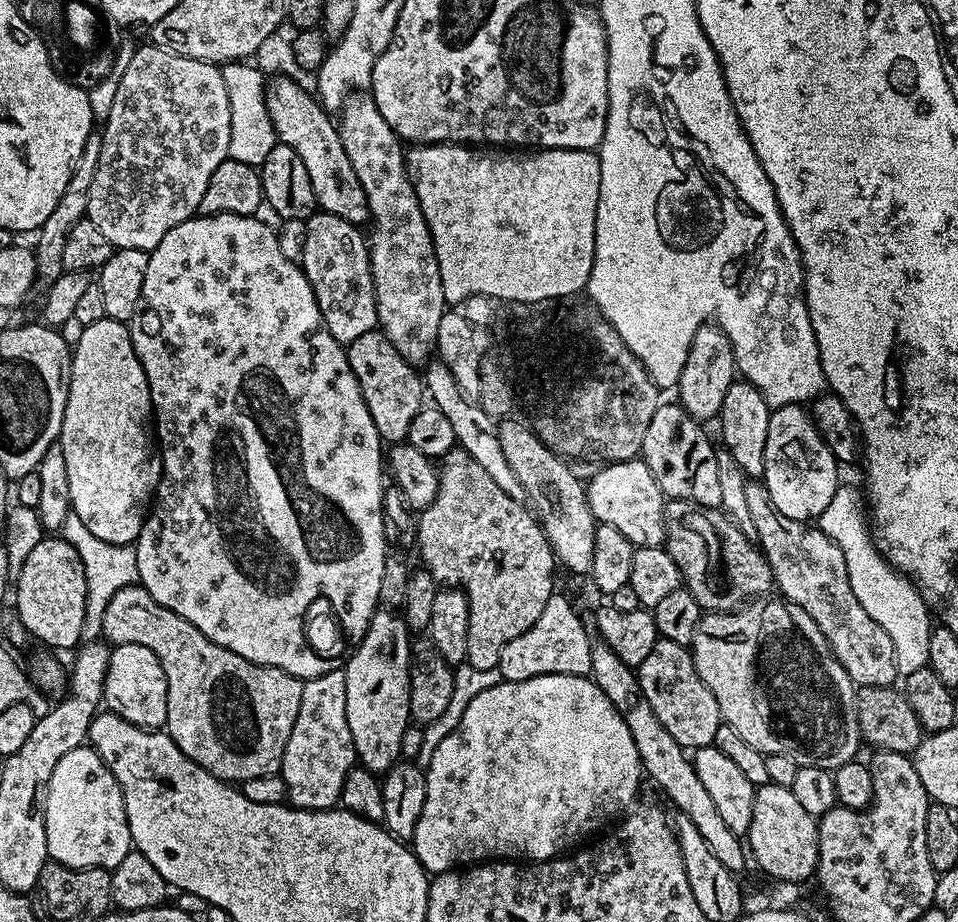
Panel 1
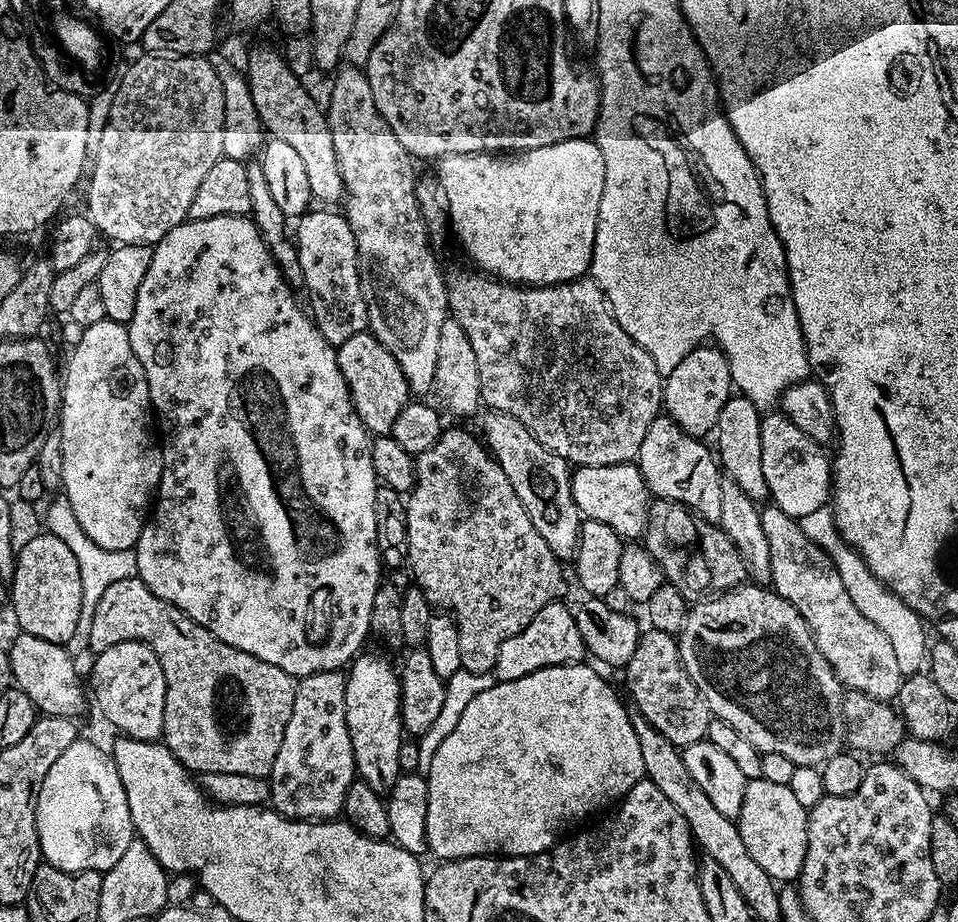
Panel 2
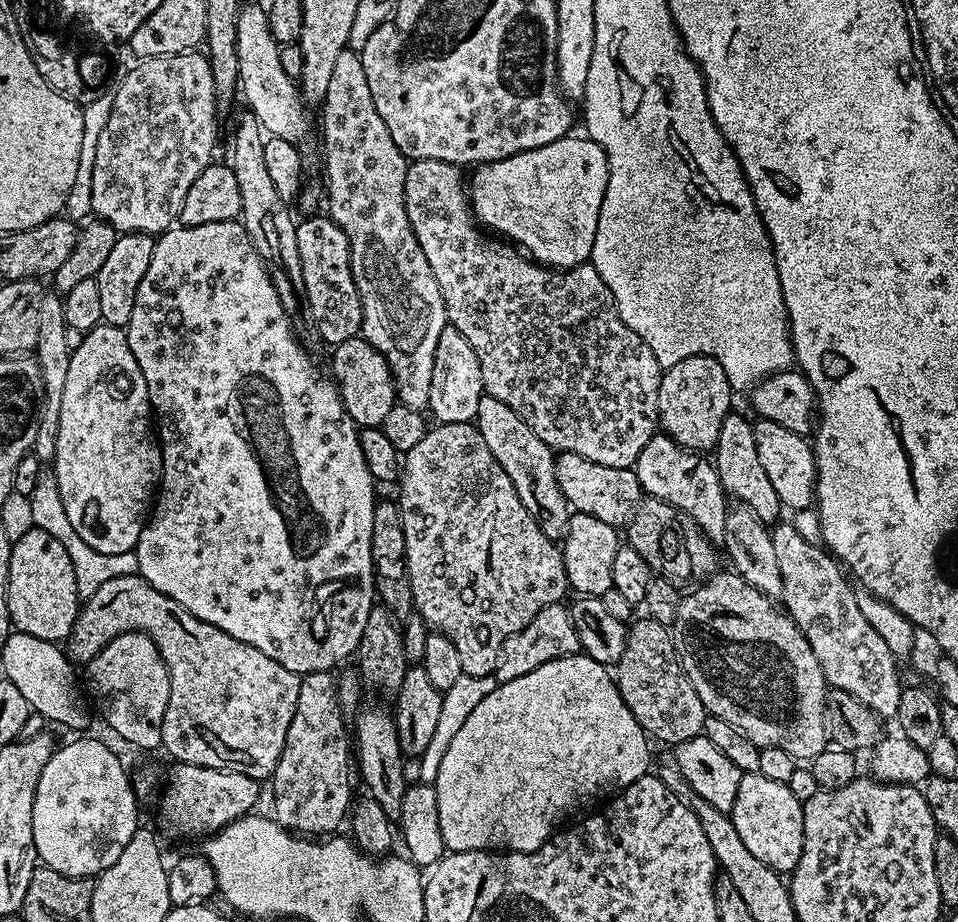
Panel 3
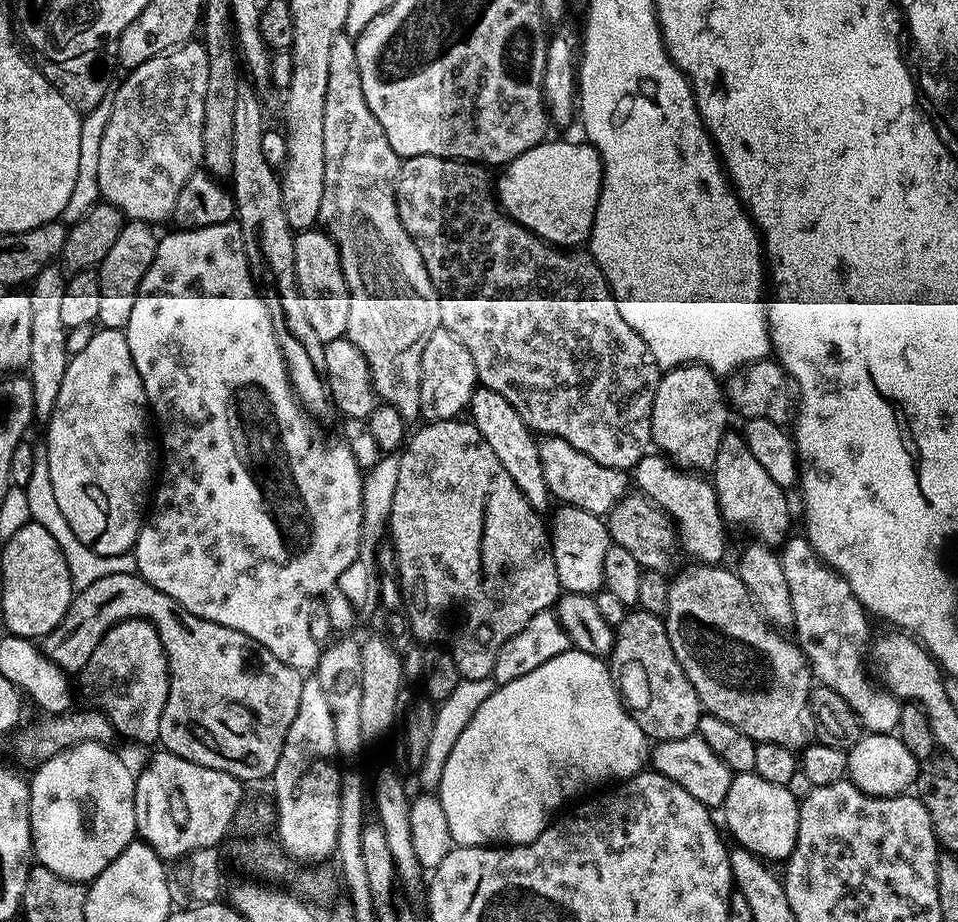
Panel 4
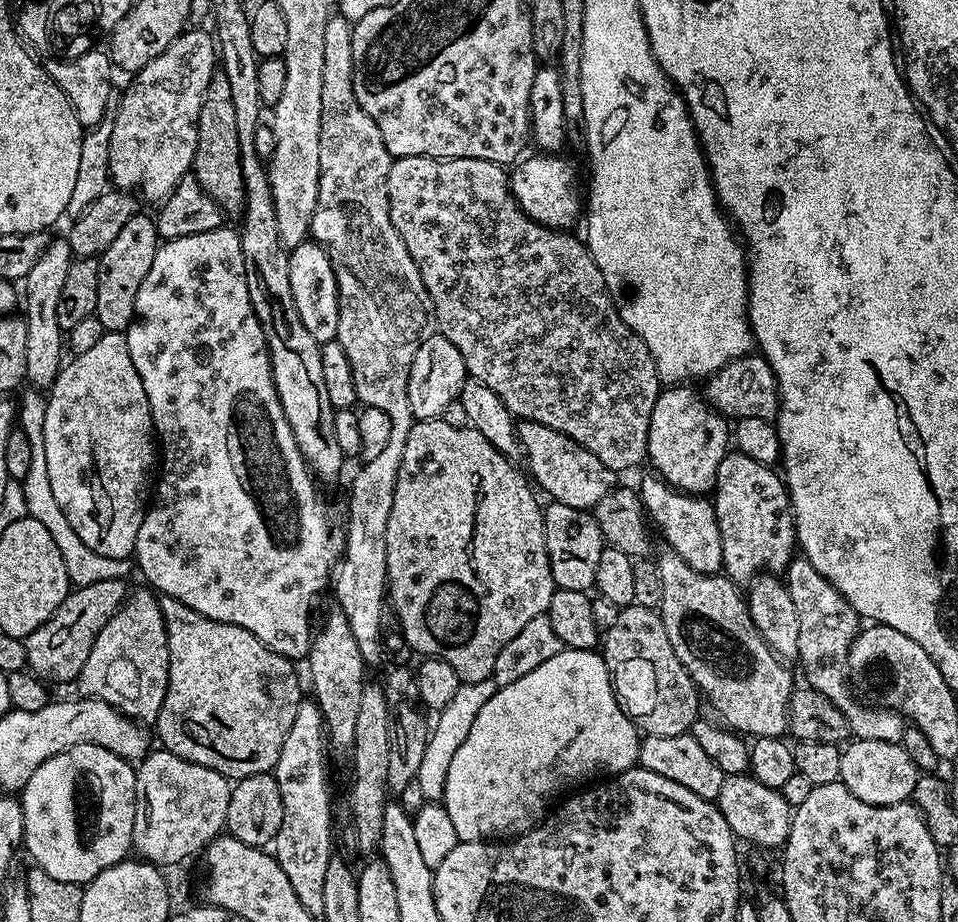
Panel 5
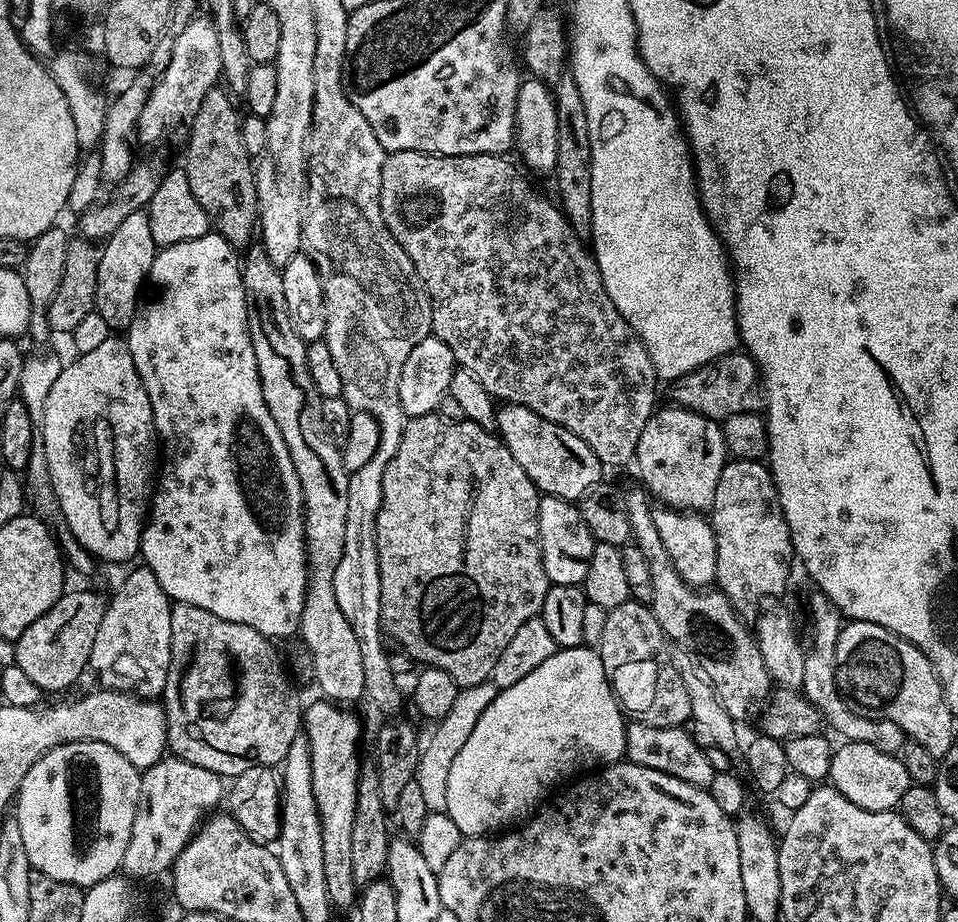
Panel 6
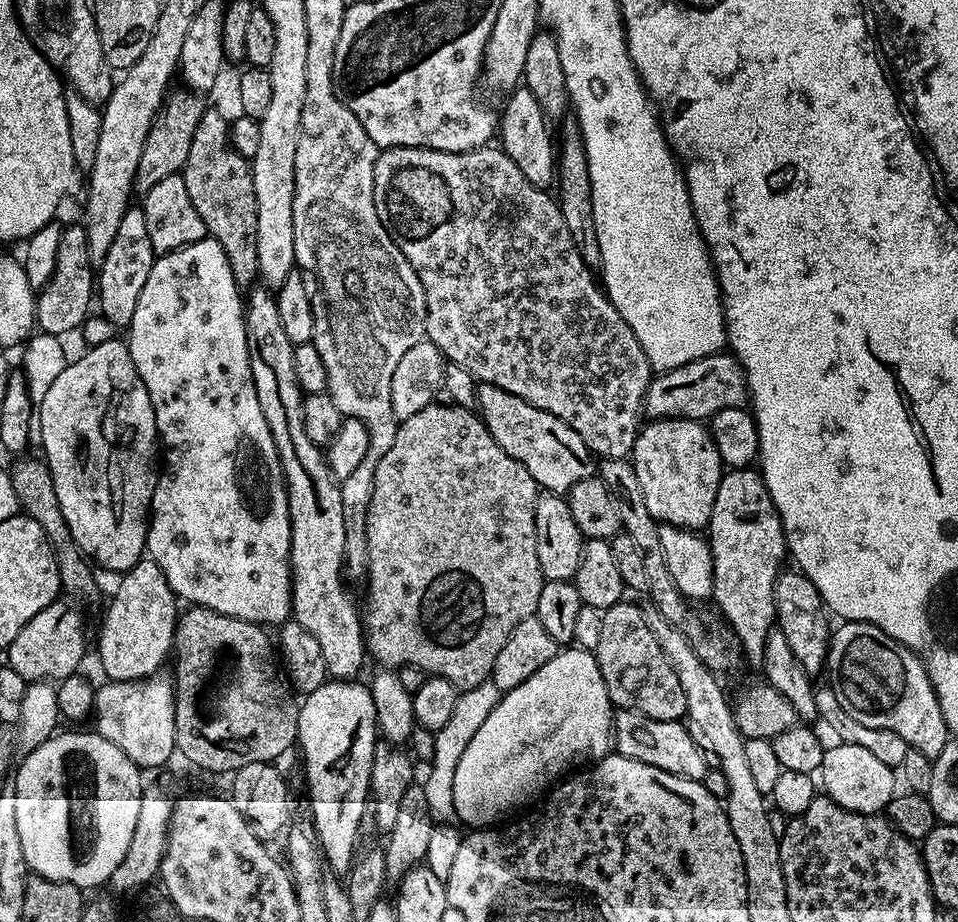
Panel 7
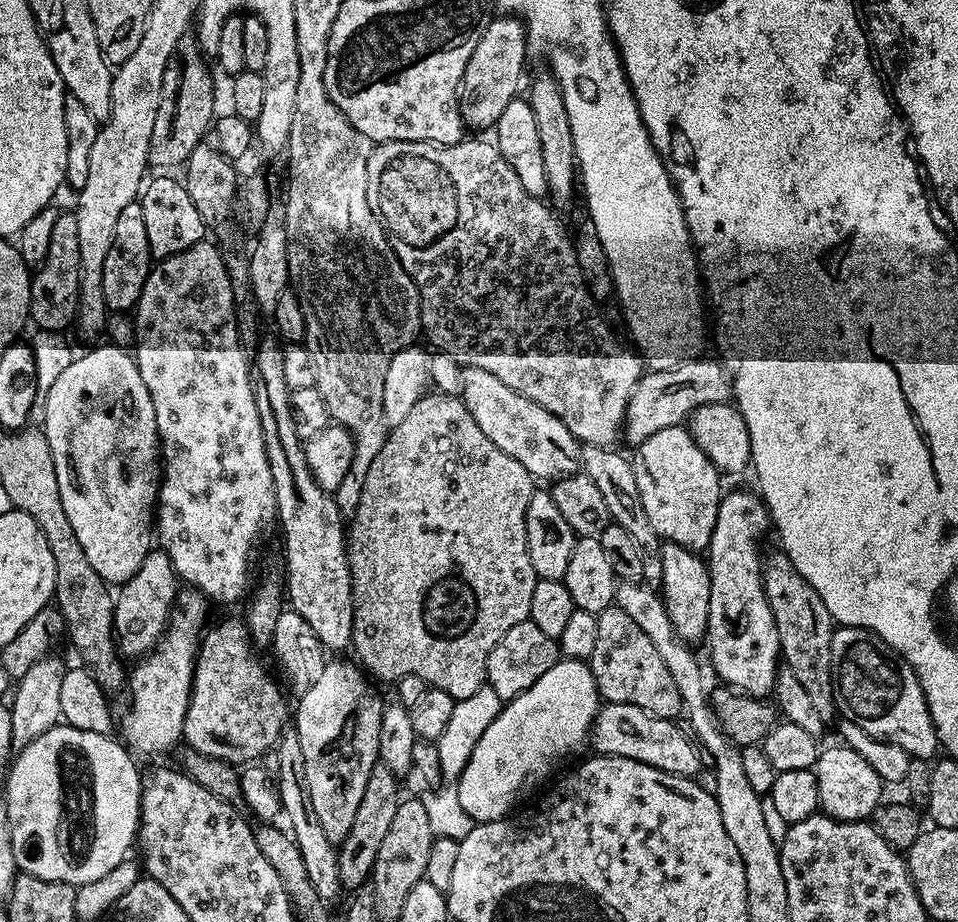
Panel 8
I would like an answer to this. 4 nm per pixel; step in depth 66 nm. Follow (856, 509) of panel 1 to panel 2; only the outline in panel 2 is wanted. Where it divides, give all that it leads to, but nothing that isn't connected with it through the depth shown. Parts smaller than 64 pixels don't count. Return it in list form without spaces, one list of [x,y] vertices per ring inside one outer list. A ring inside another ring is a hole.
[[[821,510],[814,514],[806,514],[799,517],[799,521],[802,534],[806,534],[806,538],[810,538],[819,548],[823,548],[825,554],[834,562],[834,568],[842,577],[842,586],[846,586],[846,594],[850,594],[854,606],[858,606],[861,614],[869,622],[874,622],[874,626],[878,626],[878,630],[882,630],[886,638],[890,638],[898,670],[902,670],[904,677],[919,673],[925,667],[930,647],[929,629],[920,613],[910,610],[910,606],[902,602],[902,598],[895,596],[892,590],[874,575],[863,558],[849,544],[845,544],[844,539],[840,537],[840,531],[836,529],[836,517],[831,511]]]

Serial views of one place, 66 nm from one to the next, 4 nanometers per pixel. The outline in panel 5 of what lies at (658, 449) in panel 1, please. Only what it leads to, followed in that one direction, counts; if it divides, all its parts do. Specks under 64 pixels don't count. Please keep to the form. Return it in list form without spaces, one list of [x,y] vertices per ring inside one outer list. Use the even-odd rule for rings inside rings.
[[[651,474],[638,484],[640,501],[644,504],[644,511],[648,513],[648,519],[654,525],[655,531],[662,535],[663,543],[670,547],[690,566],[690,570],[698,570],[707,576],[715,576],[724,567],[722,562],[722,534],[718,530],[718,518],[716,517],[716,506],[711,499],[704,496],[690,496],[687,492],[679,492],[677,488],[671,488],[666,481],[660,479],[659,475]]]

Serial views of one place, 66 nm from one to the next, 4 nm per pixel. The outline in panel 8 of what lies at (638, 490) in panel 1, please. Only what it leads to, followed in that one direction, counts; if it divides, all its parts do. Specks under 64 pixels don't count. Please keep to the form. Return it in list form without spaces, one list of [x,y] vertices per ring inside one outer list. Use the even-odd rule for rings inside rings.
[[[465,367],[460,373],[460,396],[464,405],[470,410],[474,422],[482,429],[482,434],[498,446],[498,450],[506,450],[514,462],[522,462],[526,470],[537,481],[555,482],[562,476],[571,476],[581,471],[579,440],[550,410],[538,406],[538,402],[530,402],[522,394],[510,390],[506,382],[494,378],[490,370],[478,370]]]

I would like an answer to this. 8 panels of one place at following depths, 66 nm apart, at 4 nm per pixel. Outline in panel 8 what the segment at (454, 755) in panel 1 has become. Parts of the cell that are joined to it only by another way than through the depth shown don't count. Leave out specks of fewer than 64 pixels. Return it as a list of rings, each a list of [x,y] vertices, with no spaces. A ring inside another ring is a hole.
[[[561,658],[554,667],[546,670],[546,674],[542,674],[542,678],[538,678],[538,682],[534,682],[534,686],[530,686],[530,690],[507,701],[498,718],[486,726],[486,734],[478,738],[478,746],[474,746],[474,754],[470,754],[470,762],[466,762],[466,770],[462,770],[456,783],[458,802],[465,814],[475,822],[485,824],[491,820],[503,820],[517,806],[523,805],[529,799],[527,796],[567,756],[574,755],[584,743],[589,743],[592,723],[601,707],[602,697],[596,688],[591,667],[582,660]]]

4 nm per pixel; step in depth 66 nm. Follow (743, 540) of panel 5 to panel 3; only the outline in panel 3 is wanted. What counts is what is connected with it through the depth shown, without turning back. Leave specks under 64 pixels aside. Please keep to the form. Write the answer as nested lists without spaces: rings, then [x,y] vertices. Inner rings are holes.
[[[736,410],[729,412],[728,417],[722,422],[722,430],[718,434],[718,442],[714,449],[716,473],[720,485],[733,501],[736,499],[736,502],[754,510],[754,514],[758,514],[761,522],[771,525],[781,519],[782,505],[778,493],[774,491],[774,485],[770,483],[770,477],[766,475],[766,470],[758,459],[758,445],[754,442],[752,429],[753,421],[739,416],[738,412]]]

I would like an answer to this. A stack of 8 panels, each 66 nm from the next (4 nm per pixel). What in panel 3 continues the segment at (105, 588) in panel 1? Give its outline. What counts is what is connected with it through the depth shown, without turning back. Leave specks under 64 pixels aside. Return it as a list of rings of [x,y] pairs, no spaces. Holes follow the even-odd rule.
[[[41,470],[34,490],[30,490],[27,497],[35,527],[46,530],[50,534],[50,538],[58,538],[58,542],[62,542],[62,546],[66,546],[66,554],[70,554],[70,566],[74,566],[76,593],[80,595],[81,601],[88,600],[90,594],[94,594],[94,590],[98,590],[98,586],[110,582],[110,578],[134,576],[139,573],[140,567],[135,551],[126,554],[98,554],[98,550],[94,550],[94,546],[86,546],[86,542],[82,542],[82,538],[78,538],[74,526],[70,526],[70,518],[66,518],[66,506],[62,506],[62,494],[58,494],[55,472]]]

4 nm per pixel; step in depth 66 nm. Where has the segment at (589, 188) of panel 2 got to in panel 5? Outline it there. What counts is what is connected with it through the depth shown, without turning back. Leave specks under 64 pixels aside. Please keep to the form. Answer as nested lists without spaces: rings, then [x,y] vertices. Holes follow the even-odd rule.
[[[535,154],[527,160],[521,159],[511,169],[510,183],[512,193],[521,208],[540,223],[549,225],[557,230],[568,230],[572,223],[582,216],[582,196],[576,193],[572,185],[572,164],[560,154]]]

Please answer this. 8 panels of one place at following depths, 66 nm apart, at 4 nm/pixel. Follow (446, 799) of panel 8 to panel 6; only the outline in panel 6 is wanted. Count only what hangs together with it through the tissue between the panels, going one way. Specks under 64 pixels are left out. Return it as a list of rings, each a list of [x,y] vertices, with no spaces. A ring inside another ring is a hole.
[[[491,679],[482,681],[478,686],[461,688],[458,698],[454,698],[454,707],[451,708],[450,714],[446,714],[446,718],[439,720],[433,727],[436,729],[423,745],[420,761],[416,767],[416,781],[423,791],[423,799],[429,812],[446,812],[446,782],[450,779],[450,766],[454,758],[458,758],[462,745],[470,739],[474,726],[478,726],[478,718],[482,718],[486,706],[494,702],[497,691]]]

